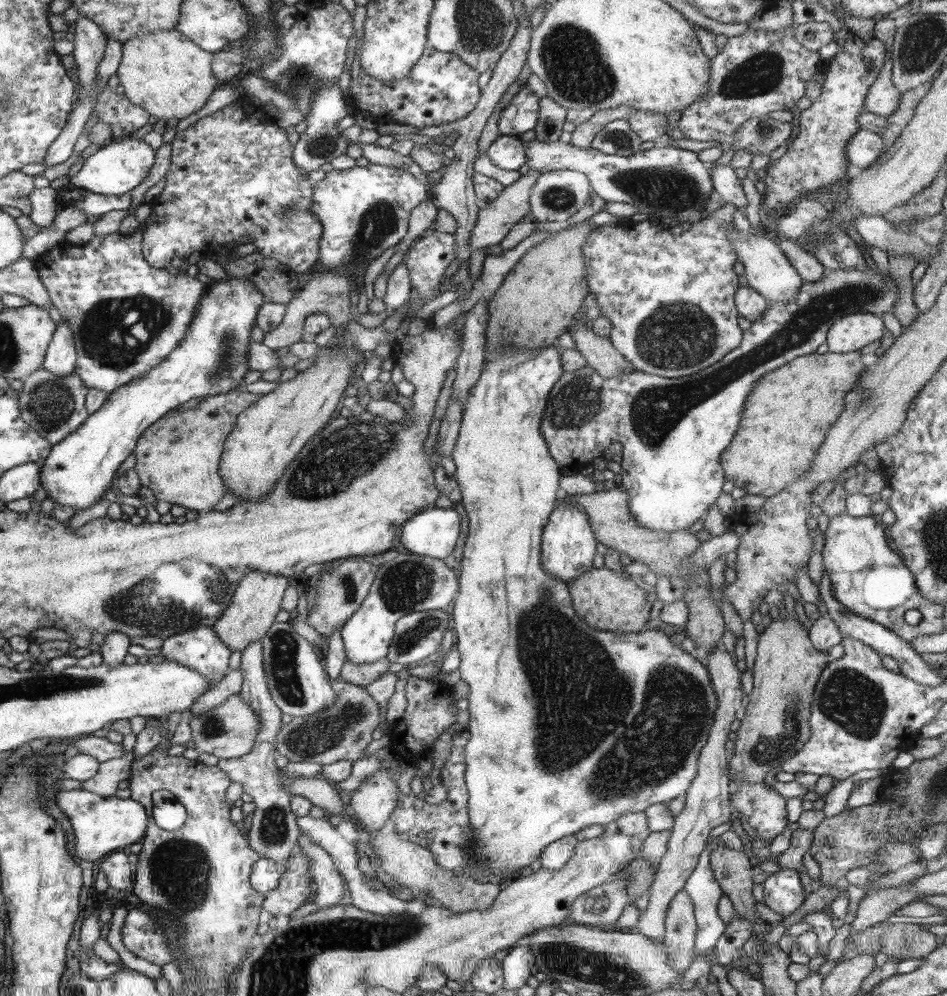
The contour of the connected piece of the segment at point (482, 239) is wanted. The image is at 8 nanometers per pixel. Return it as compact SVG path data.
M529 170L526 176L520 176L514 185L505 187L494 200L480 205L477 214L477 221L472 229L470 236L470 249L477 251L485 249L491 245L500 245L501 241L506 237L512 226L521 222L524 217L528 217L531 212L529 198L532 194L532 188L536 185L536 179L542 175L542 170Z

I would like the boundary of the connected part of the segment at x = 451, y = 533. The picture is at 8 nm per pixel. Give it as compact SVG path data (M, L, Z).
M433 506L412 516L402 528L401 543L406 550L444 560L460 538L462 518L453 507Z

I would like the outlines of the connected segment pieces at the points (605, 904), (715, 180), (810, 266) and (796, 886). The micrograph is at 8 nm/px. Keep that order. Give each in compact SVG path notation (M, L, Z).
M629 876L612 878L584 894L580 895L573 903L569 916L574 924L603 928L613 925L622 914L624 907L629 904L625 894L625 886Z
M717 162L710 163L710 177L716 197L723 198L724 202L735 207L747 207L746 194L742 182L730 166L722 166Z
M777 239L777 243L803 281L816 282L827 274L827 268L820 264L816 256L804 251L796 242L788 239Z
M780 868L778 873L766 878L764 883L762 883L764 887L763 893L766 906L784 917L793 912L797 912L805 899L804 889L802 888L800 880L800 874L796 870L790 868Z

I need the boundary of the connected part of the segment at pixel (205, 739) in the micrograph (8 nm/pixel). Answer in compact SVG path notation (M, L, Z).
M233 694L226 702L204 714L192 714L189 724L196 749L214 754L222 762L250 753L258 740L258 732L262 732L262 720L239 694Z

